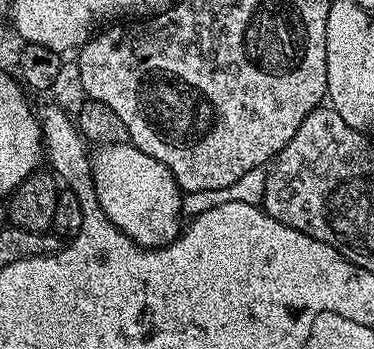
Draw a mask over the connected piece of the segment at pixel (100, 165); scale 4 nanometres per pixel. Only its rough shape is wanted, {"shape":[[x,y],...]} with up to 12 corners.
{"shape":[[130,142],[91,157],[110,222],[144,248],[182,231],[172,171]]}

